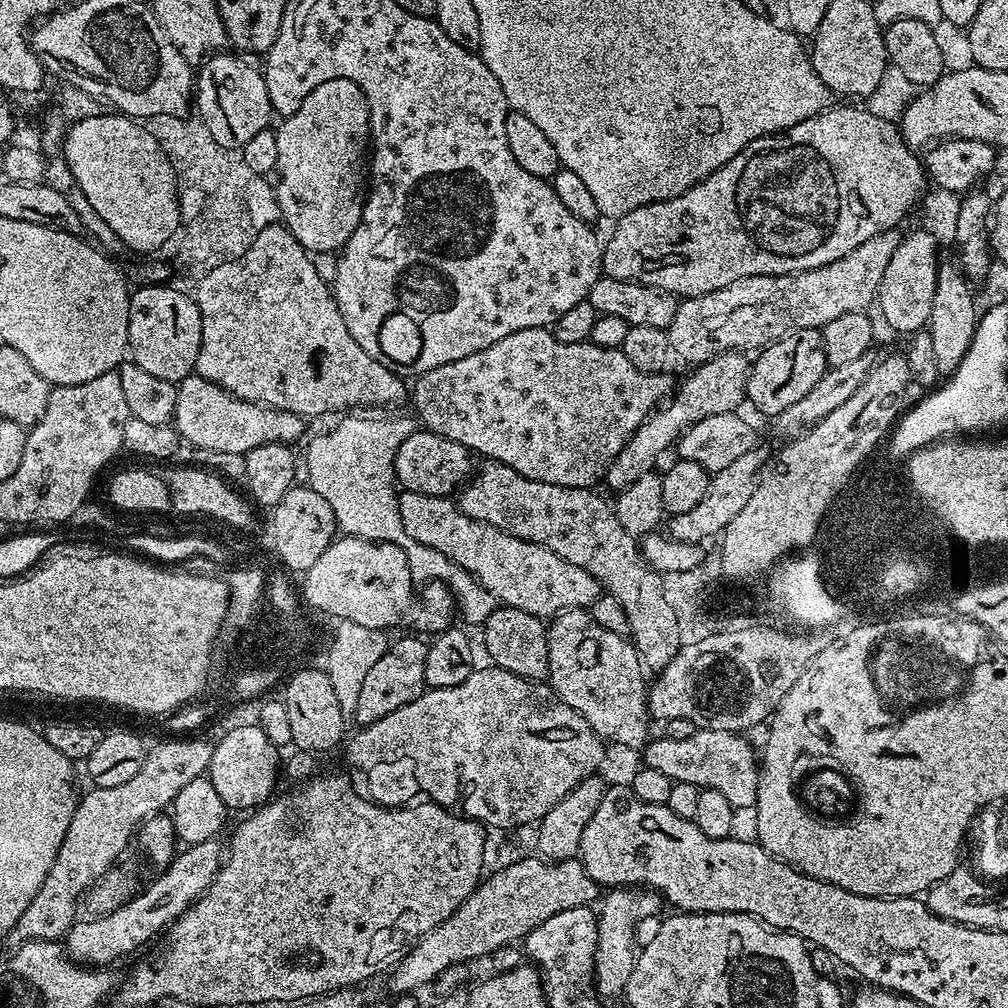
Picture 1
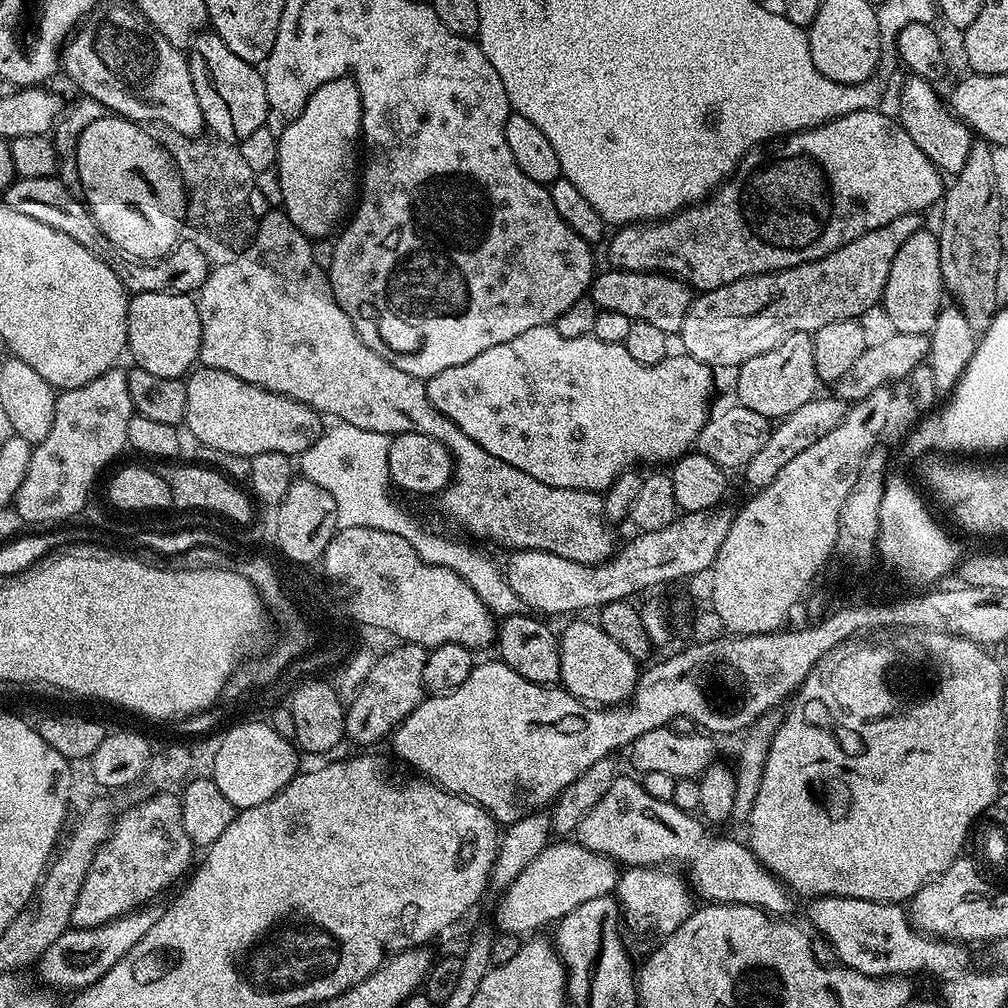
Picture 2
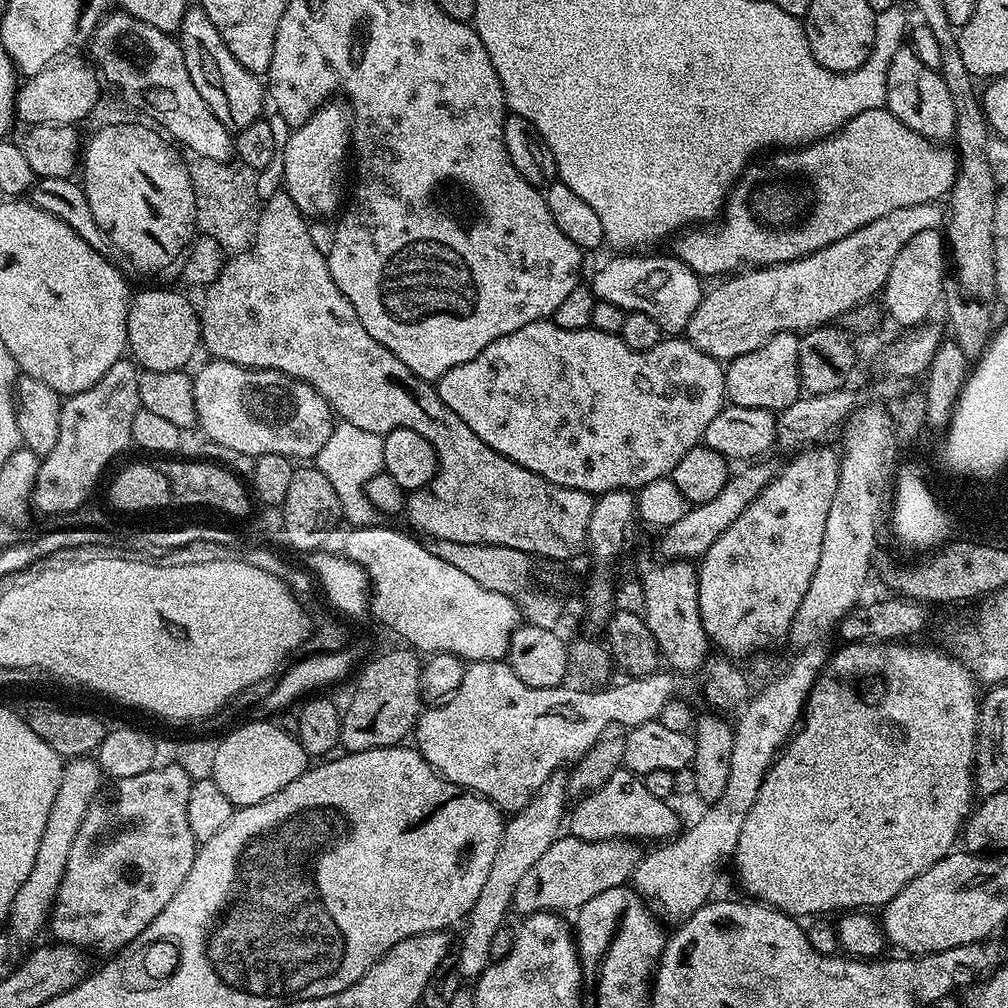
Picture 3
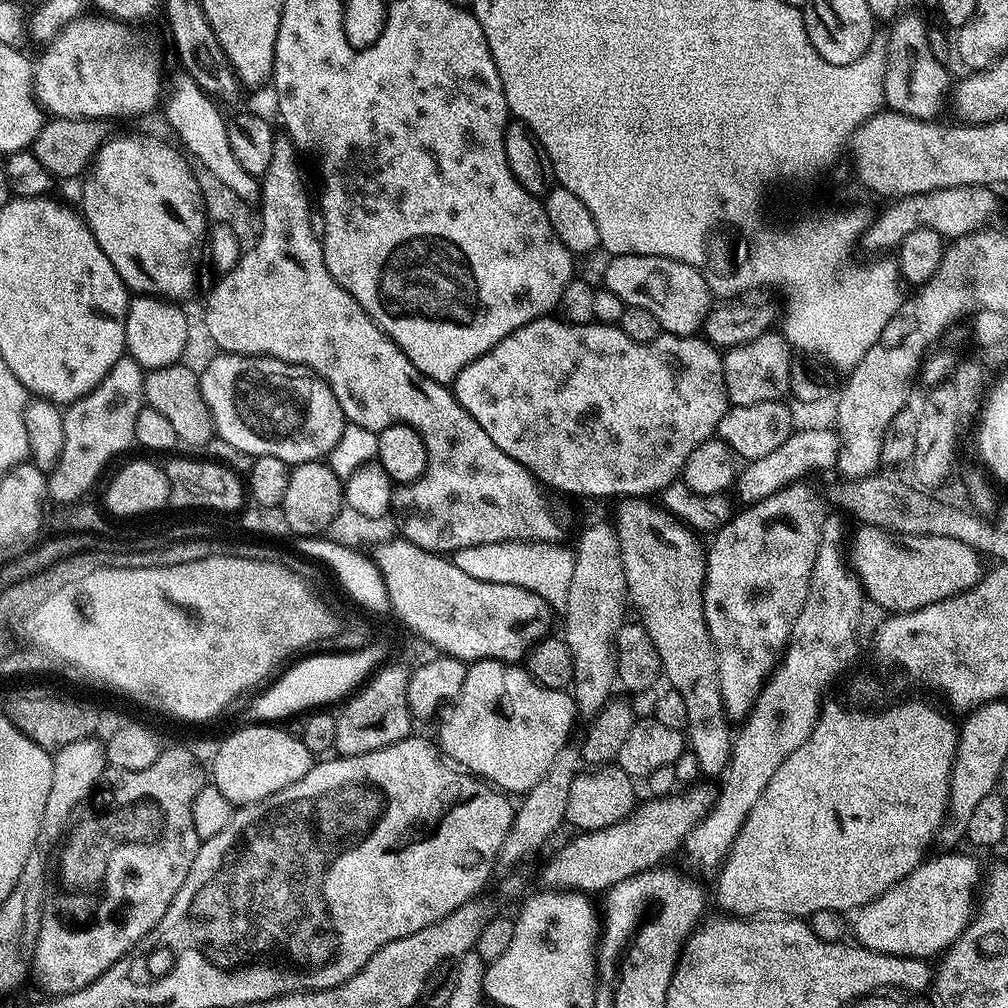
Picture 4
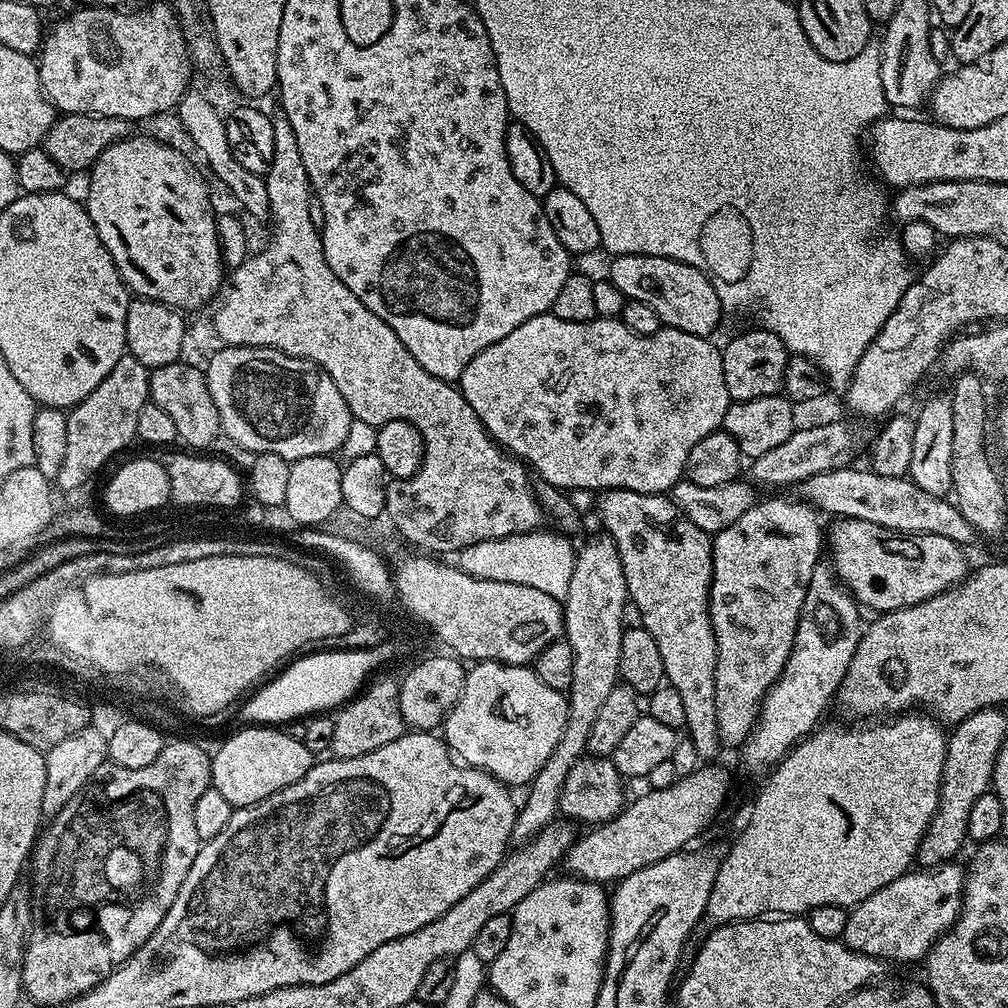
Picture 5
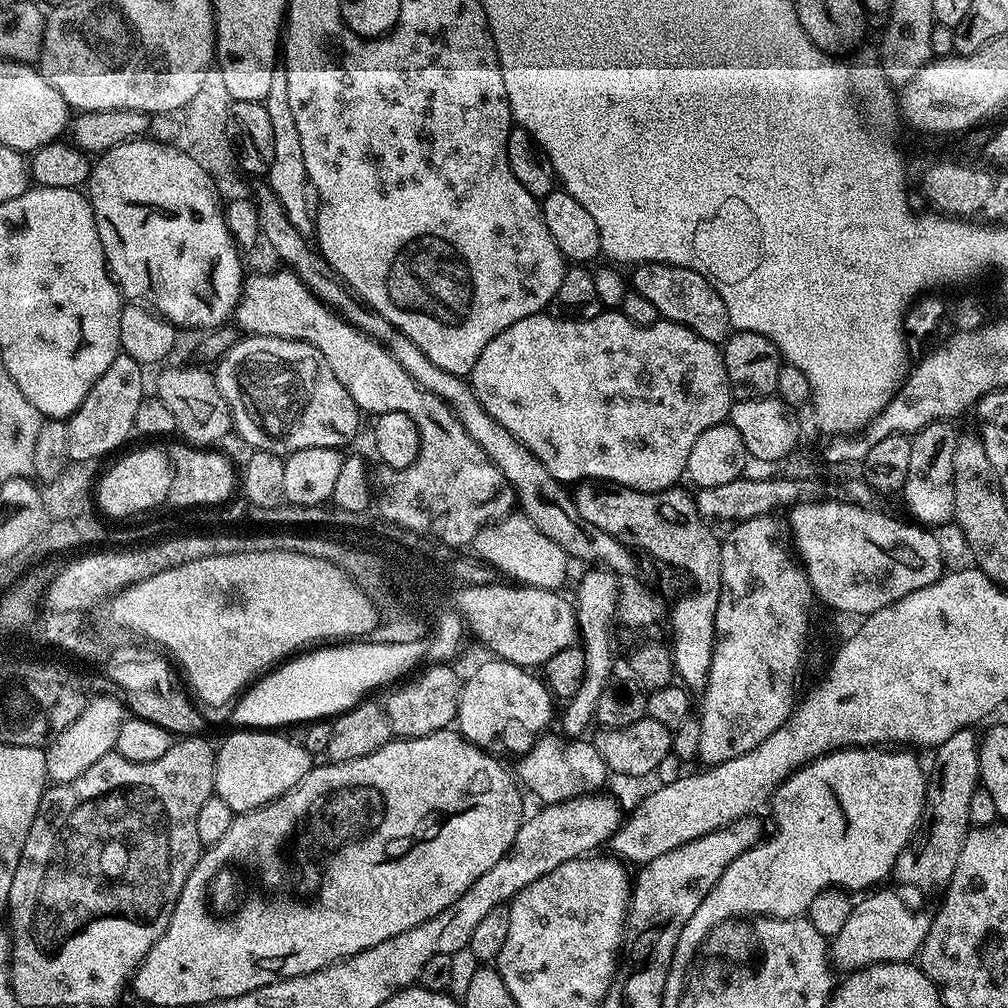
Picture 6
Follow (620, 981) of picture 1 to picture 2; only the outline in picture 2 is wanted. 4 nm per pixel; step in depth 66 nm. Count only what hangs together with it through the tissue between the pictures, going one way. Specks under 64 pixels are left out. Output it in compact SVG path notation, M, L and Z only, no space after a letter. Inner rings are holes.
M634 867L625 869L618 877L615 895L621 907L625 927L640 934L647 930L649 924L661 935L668 935L678 930L686 918L694 911L693 893L687 881L674 873L673 869L657 867Z

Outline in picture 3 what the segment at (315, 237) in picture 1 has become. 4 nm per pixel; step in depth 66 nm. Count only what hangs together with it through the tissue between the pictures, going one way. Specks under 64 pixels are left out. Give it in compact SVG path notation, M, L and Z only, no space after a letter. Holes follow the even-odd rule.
M336 103L325 104L305 124L291 129L288 141L282 144L282 188L305 218L332 218L341 207L340 175L344 172L344 155L350 152L352 117L343 103Z

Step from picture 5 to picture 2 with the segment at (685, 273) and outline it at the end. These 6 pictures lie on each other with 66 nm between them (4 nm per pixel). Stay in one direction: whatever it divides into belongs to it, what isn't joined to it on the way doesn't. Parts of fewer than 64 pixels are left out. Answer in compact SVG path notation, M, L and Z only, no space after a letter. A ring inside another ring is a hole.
M621 268L607 271L593 279L590 289L597 308L618 310L618 314L626 314L632 321L651 322L663 332L679 333L686 310L694 299L693 289L685 281L662 272L627 272Z

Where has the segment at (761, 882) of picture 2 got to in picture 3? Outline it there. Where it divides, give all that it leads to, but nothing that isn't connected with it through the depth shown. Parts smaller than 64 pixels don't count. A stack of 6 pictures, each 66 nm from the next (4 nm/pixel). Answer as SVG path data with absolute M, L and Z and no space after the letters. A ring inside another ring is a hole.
M621 767L598 790L581 796L571 805L566 828L571 835L583 840L631 840L633 842L664 842L681 831L680 820L673 805L654 798L646 790L643 779L627 768Z

